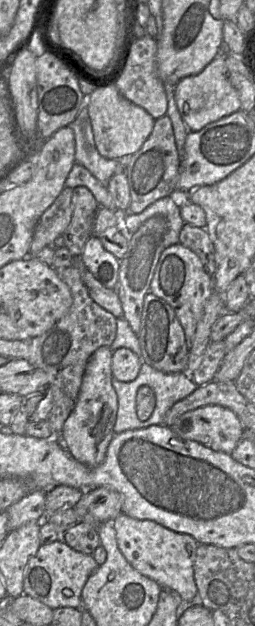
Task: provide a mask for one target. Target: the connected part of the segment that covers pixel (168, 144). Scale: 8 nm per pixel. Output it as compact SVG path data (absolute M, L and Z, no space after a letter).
M167 115L155 120L151 134L136 153L130 157L115 159L124 165L129 184L131 201L126 211L139 214L157 200L170 196L177 190L180 158L176 149L172 123Z

